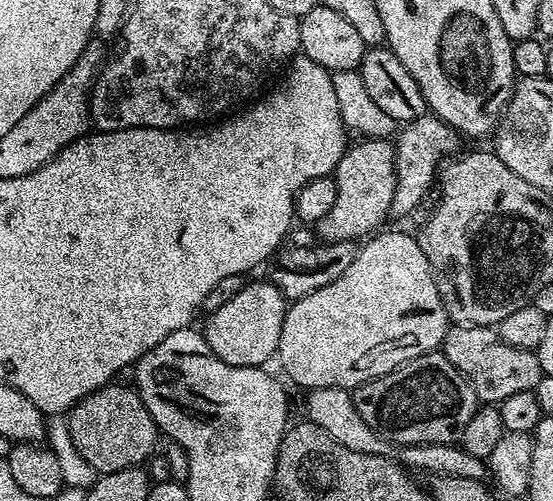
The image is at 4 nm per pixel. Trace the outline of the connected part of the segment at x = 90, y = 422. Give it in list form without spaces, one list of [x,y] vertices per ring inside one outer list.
[[[107,385],[85,395],[68,412],[72,442],[80,456],[92,465],[92,469],[111,475],[129,467],[145,464],[155,454],[154,447],[160,440],[158,427],[152,421],[144,401],[137,390]]]

